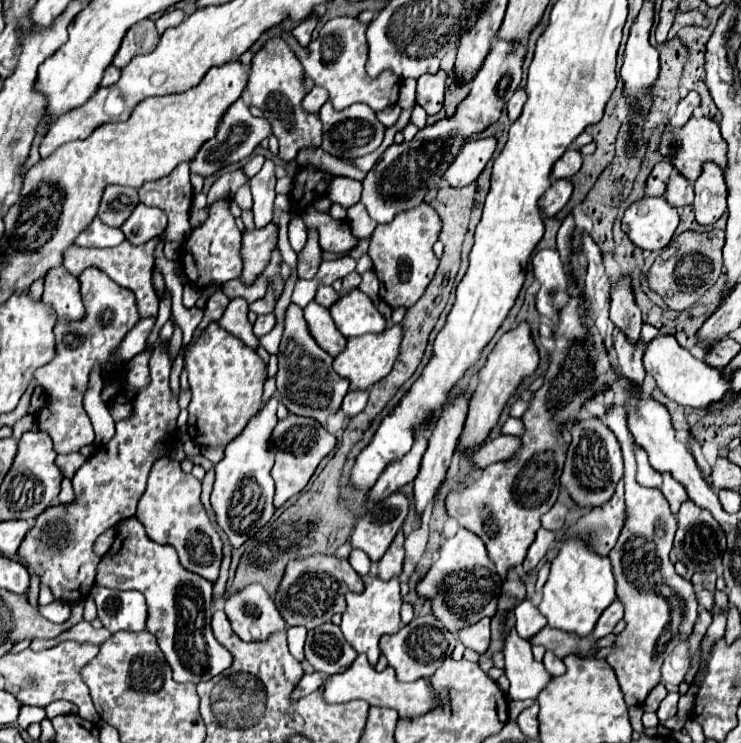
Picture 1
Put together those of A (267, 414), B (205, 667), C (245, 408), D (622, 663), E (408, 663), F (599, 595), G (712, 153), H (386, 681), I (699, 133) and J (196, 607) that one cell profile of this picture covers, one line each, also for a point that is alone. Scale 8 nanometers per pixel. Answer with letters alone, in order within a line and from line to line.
A
B J
C
D
E
F
G I
H

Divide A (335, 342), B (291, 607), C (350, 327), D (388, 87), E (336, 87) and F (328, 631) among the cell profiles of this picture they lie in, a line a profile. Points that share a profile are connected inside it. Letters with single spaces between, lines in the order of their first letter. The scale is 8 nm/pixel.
A
B
C
D E
F

